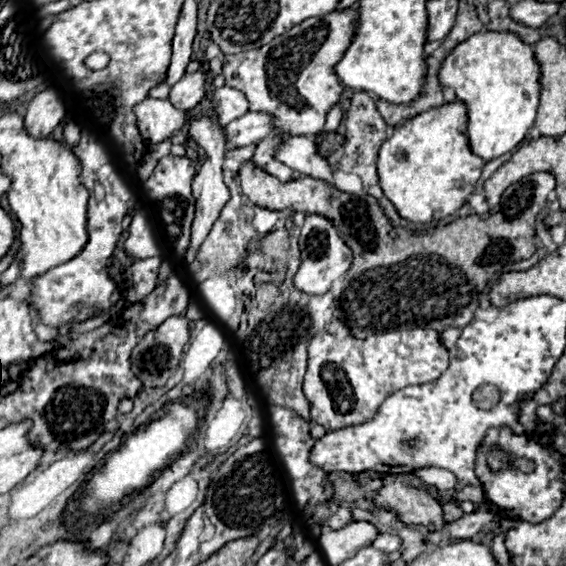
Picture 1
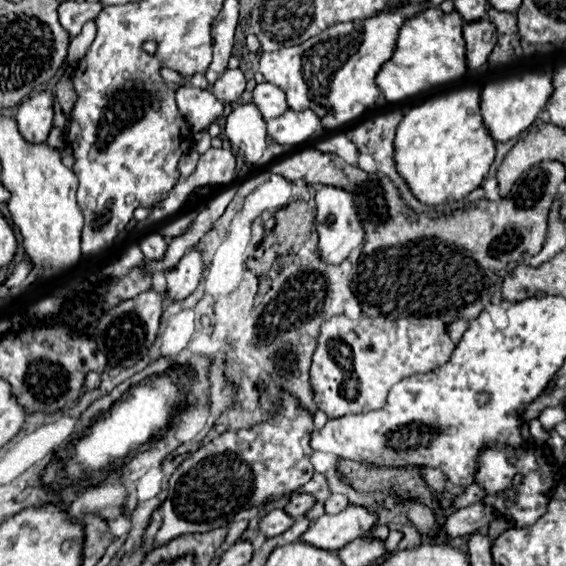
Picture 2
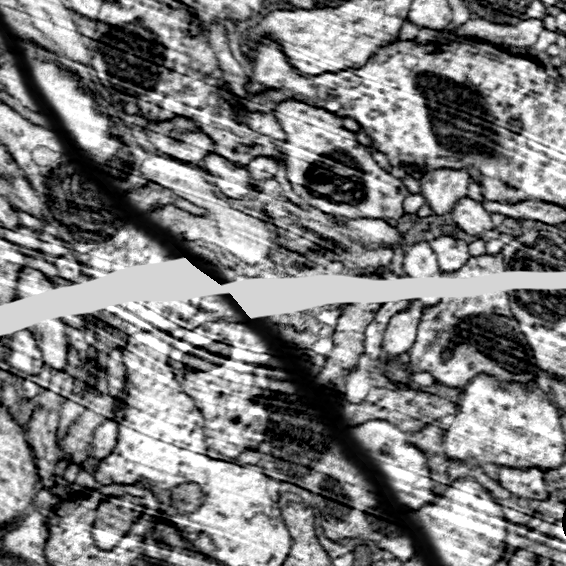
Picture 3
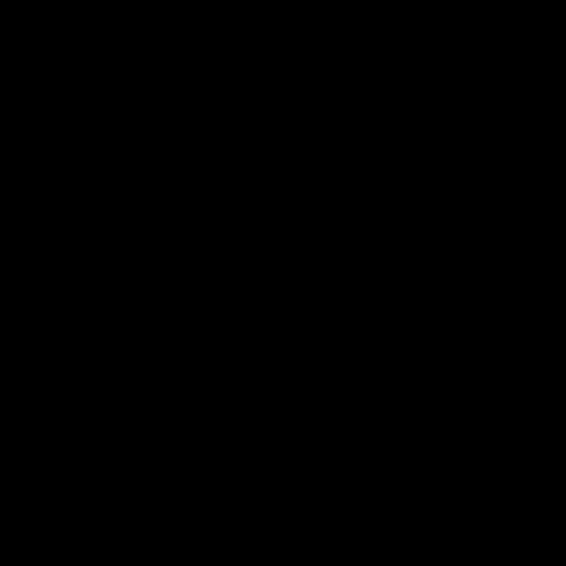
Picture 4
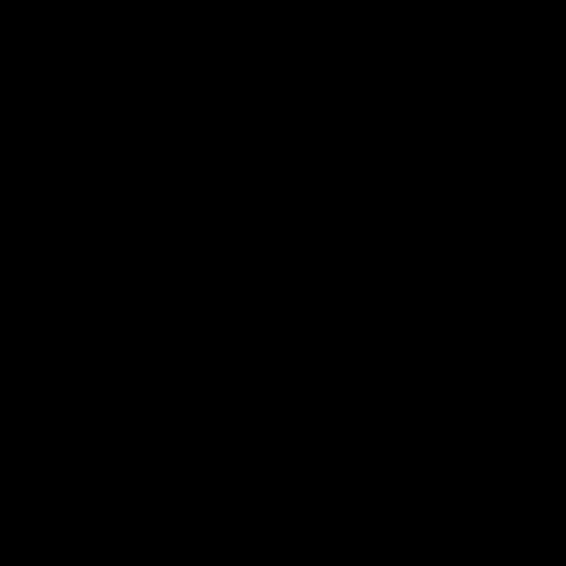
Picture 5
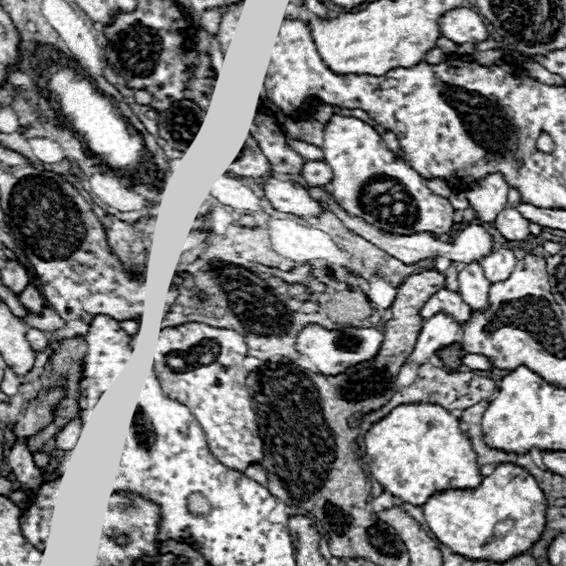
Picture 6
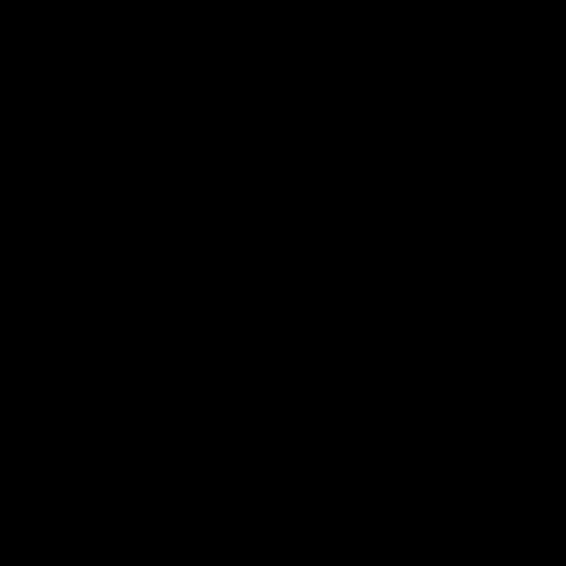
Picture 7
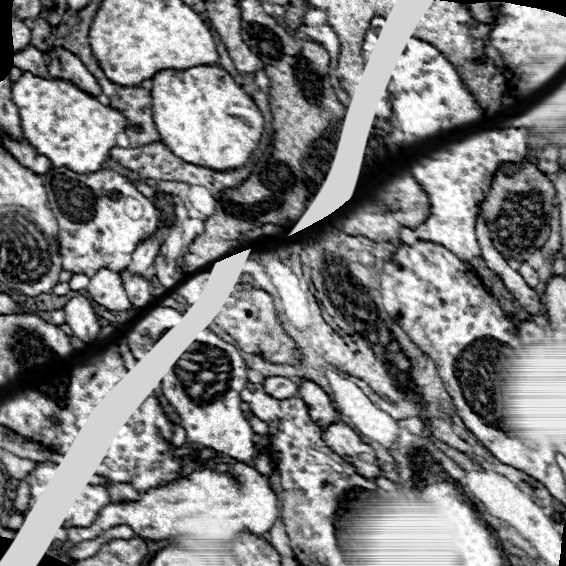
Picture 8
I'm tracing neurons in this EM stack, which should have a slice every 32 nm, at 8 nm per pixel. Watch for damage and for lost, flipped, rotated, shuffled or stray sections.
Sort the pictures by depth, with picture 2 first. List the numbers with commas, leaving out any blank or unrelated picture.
2, 6, 1, 3, 8

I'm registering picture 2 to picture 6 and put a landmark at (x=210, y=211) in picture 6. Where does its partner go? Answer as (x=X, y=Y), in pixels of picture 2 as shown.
(x=196, y=357)

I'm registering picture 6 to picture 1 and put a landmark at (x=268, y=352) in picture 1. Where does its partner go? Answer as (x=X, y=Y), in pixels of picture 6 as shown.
(x=233, y=290)

